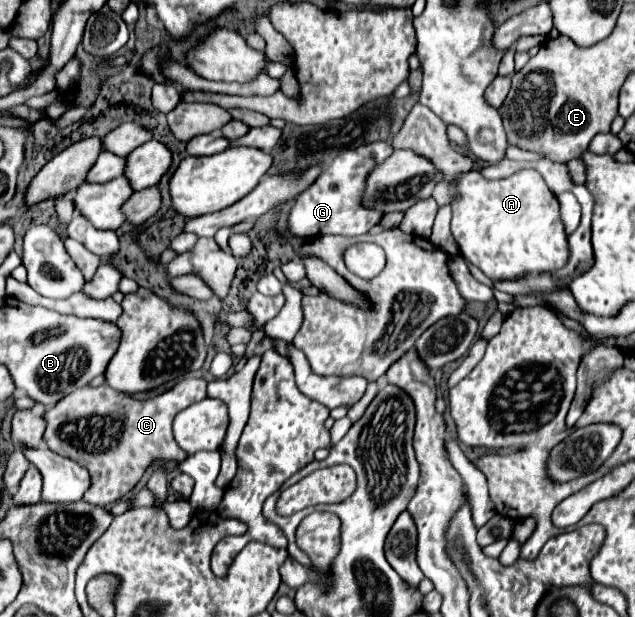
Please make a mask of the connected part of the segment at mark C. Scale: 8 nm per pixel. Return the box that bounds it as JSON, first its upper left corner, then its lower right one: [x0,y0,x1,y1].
[45,378,207,506]

